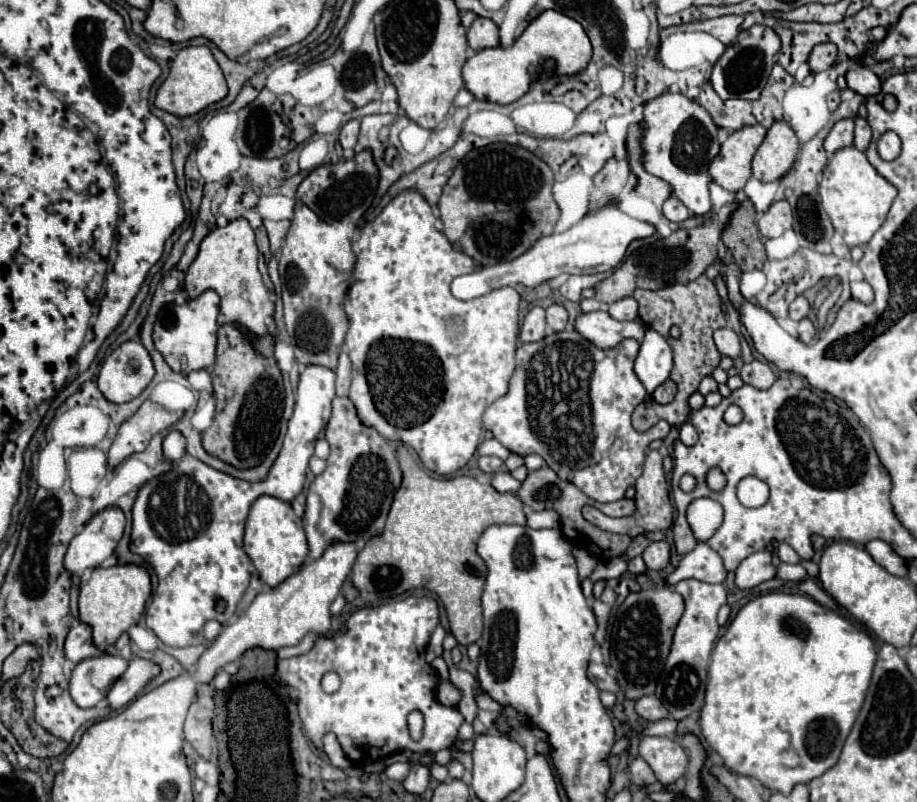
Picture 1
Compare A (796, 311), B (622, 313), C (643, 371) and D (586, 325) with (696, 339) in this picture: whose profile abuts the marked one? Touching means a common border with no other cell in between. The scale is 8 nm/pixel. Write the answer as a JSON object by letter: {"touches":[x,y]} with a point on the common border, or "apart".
{"A":"apart","B":{"touches":[637,309]},"C":{"touches":[668,345]},"D":{"touches":[642,323]}}

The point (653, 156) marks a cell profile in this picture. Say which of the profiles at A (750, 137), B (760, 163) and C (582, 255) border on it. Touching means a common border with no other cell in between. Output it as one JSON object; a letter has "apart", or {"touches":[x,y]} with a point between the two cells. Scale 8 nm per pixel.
{"A":{"touches":[712,162]},"B":"apart","C":"apart"}

